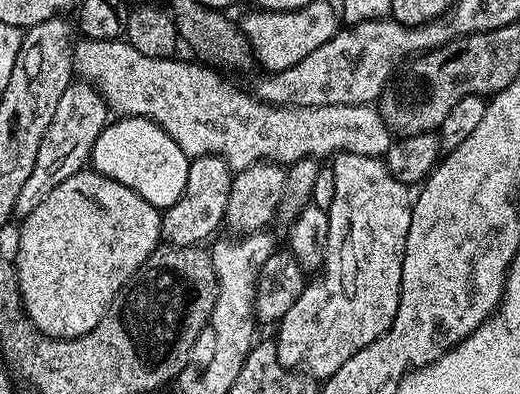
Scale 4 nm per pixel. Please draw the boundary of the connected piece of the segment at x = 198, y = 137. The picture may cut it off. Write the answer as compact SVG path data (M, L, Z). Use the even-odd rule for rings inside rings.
M78 39L72 45L72 71L84 83L97 89L98 95L118 117L138 116L157 124L183 150L187 157L221 157L230 169L240 170L262 161L288 166L296 160L332 157L338 152L360 156L384 157L391 143L391 133L376 107L366 104L321 105L318 108L274 107L262 102L256 95L248 96L228 84L220 71L200 62L188 64L182 58L147 58L124 39Z

